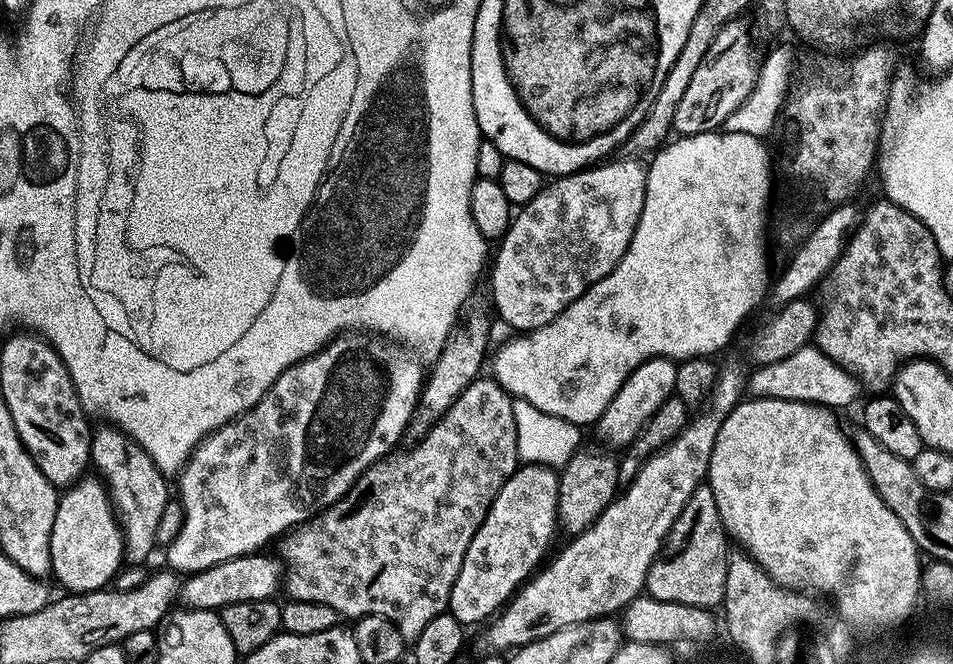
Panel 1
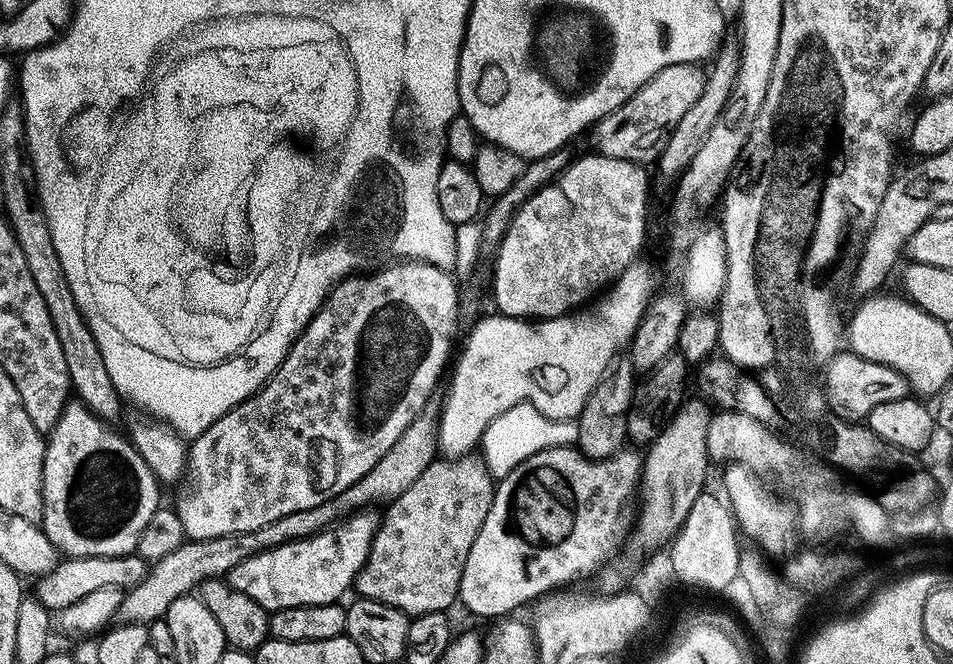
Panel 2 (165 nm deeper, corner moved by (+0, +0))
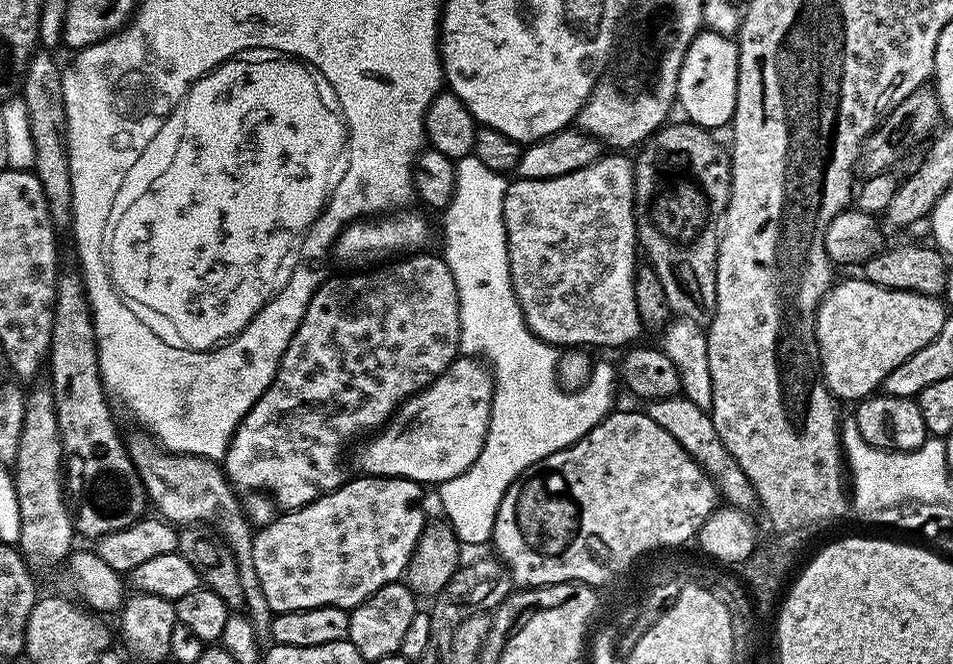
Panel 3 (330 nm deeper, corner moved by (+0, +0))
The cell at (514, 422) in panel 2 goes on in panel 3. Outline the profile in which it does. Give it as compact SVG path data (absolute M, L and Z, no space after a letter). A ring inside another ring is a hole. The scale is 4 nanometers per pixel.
M463 156L455 161L456 185L454 198L443 209L444 261L454 274L460 303L460 352L468 358L479 358L490 366L492 373L492 409L488 419L488 433L478 458L462 474L439 485L442 516L450 525L461 545L485 544L492 538L498 506L506 490L529 468L535 468L541 460L563 448L577 444L598 422L613 411L612 399L618 388L618 372L608 364L593 363L592 372L583 386L569 390L560 382L558 375L558 352L551 344L539 340L528 328L520 309L518 298L512 289L508 239L504 225L504 195L509 181L490 166L478 162L476 156Z

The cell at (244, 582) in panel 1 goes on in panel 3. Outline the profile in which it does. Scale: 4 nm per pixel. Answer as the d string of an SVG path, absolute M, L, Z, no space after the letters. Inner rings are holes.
M357 475L357 480L349 479L340 485L339 488L318 497L304 508L284 510L272 519L268 524L263 525L254 535L254 580L260 583L260 592L264 595L267 611L275 614L278 612L289 612L290 610L310 610L318 606L338 606L345 610L351 610L374 590L378 590L383 584L397 583L407 573L408 564L412 561L412 555L416 553L416 544L426 527L426 513L424 510L425 489L416 480L407 480L401 476L365 476Z

